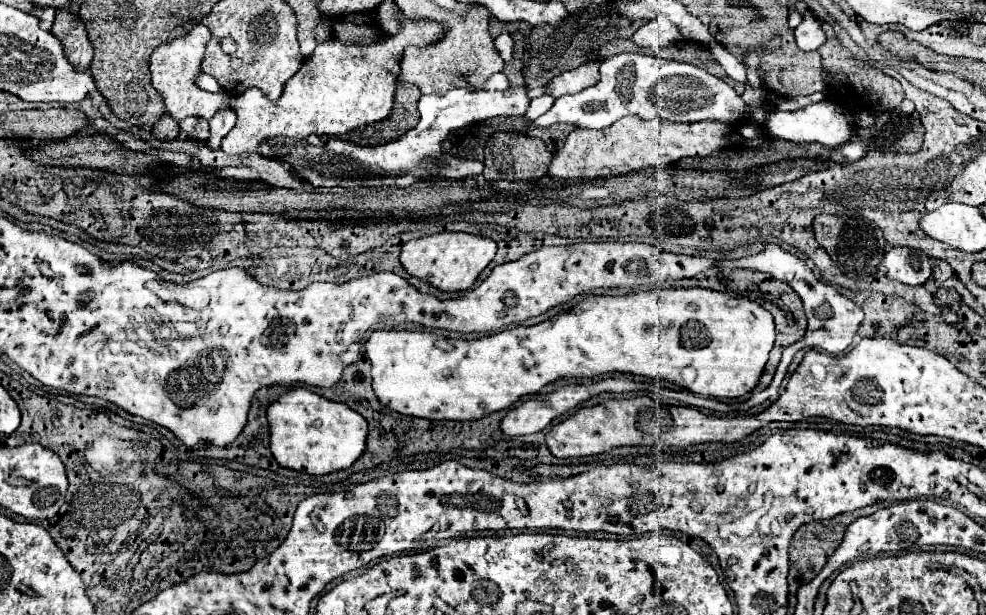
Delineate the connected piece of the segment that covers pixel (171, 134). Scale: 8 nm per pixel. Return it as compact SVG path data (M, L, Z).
M165 114L165 116L153 126L151 136L157 138L157 140L173 140L173 138L177 138L177 136L179 136L177 122L175 122L169 114Z

